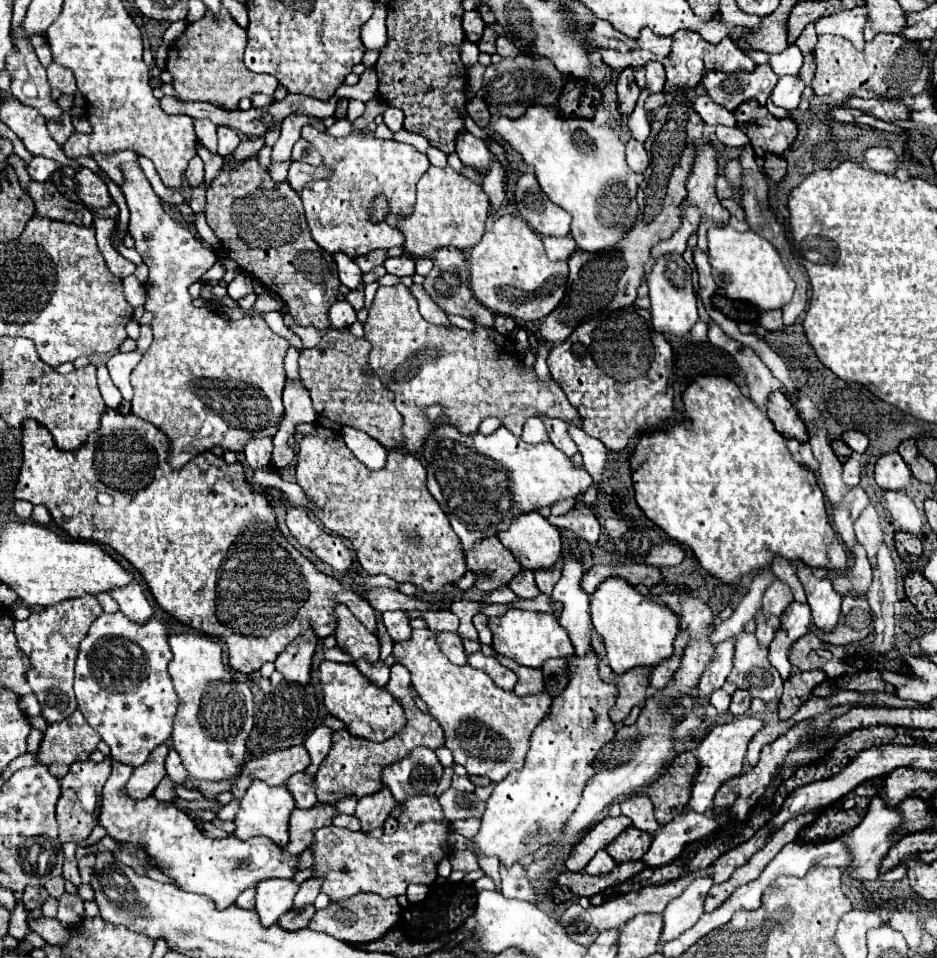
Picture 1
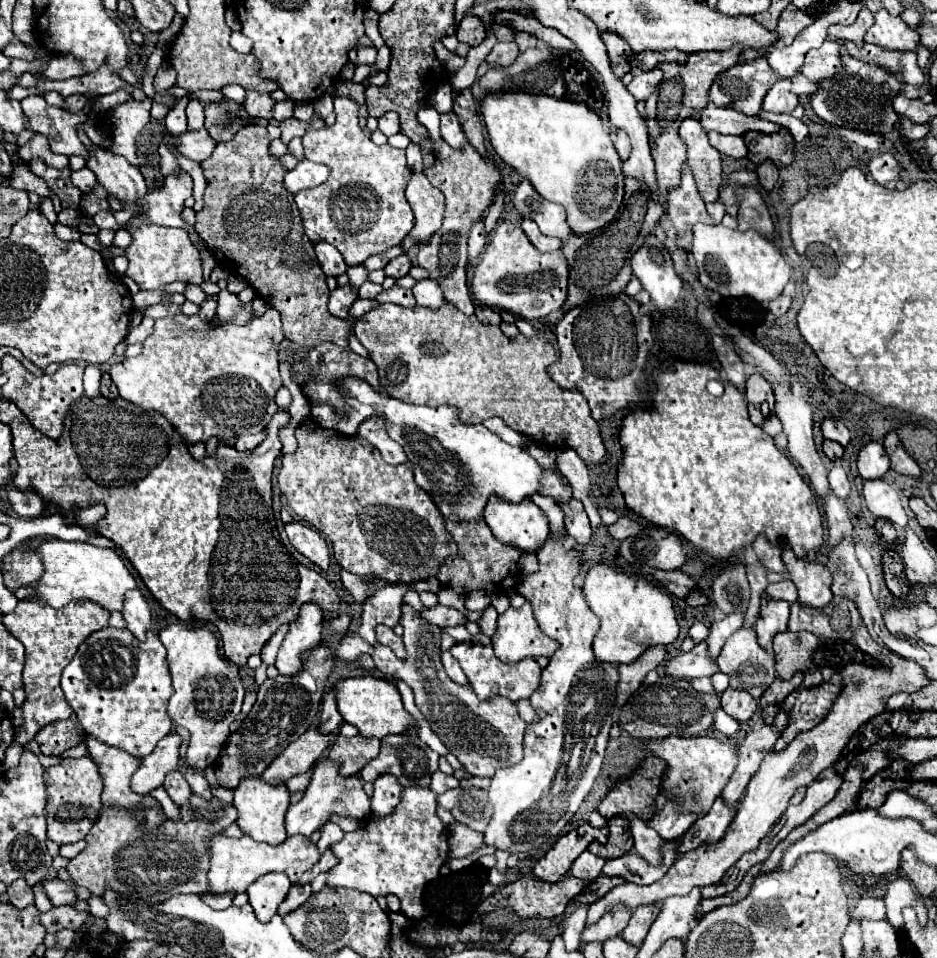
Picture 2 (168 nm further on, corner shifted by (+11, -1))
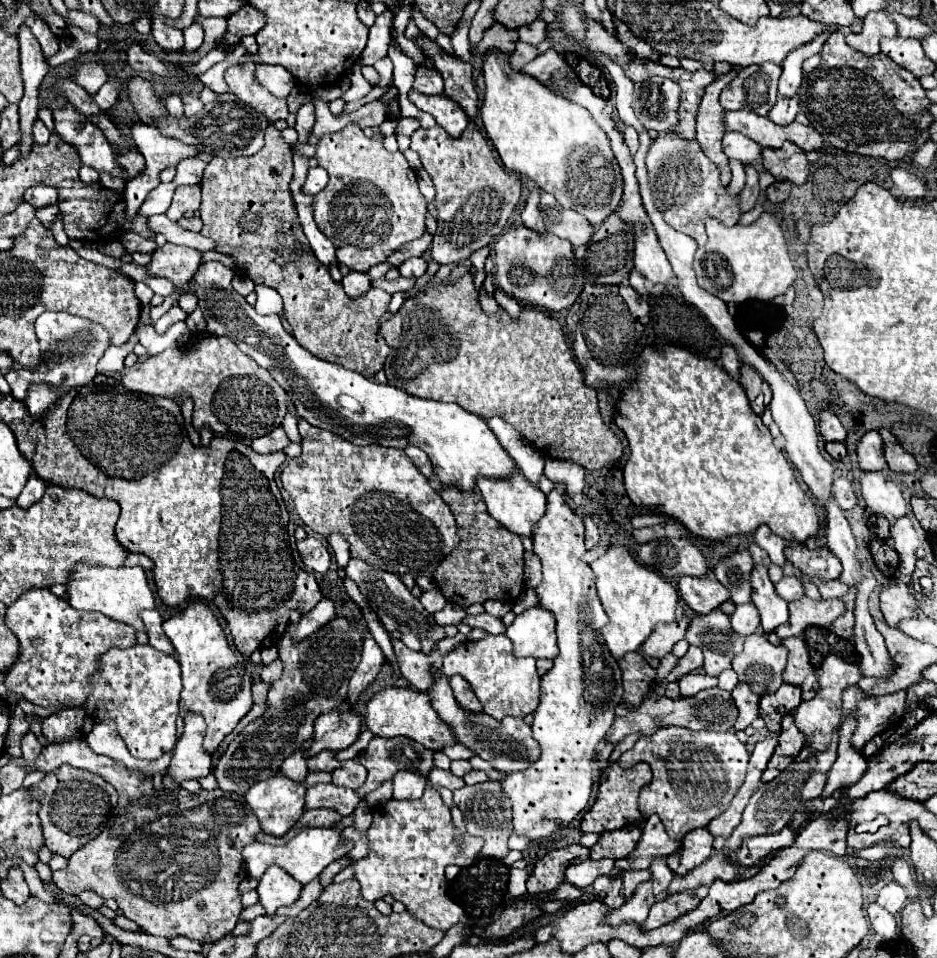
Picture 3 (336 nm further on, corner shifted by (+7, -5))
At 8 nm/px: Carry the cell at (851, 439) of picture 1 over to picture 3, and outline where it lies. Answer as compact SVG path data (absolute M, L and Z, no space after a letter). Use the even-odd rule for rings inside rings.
M822 411L818 425L826 441L840 441L840 443L846 441L846 429L842 427L840 419L832 411Z

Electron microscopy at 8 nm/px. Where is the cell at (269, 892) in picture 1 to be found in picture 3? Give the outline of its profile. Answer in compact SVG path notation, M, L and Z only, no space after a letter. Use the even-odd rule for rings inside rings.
M272 865L260 879L256 891L260 897L260 905L266 909L266 915L274 915L276 909L292 905L298 899L302 885L296 879L292 879L284 869Z

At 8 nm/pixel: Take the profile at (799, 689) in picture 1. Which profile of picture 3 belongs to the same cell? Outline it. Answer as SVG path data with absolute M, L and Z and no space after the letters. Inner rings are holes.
M780 685L780 689L772 695L762 695L760 699L760 717L766 727L774 733L780 731L780 719L786 713L792 713L802 701L802 691L796 685Z

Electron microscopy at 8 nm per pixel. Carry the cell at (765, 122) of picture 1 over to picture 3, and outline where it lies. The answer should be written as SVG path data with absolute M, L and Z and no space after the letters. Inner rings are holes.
M784 143L780 149L762 149L762 165L776 179L788 179L802 185L808 177L808 159L800 147L794 143Z

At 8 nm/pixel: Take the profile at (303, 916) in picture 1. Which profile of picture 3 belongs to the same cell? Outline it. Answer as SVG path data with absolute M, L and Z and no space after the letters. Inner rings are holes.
M338 859L338 861L334 861L334 863L330 863L320 875L318 875L318 879L320 879L320 883L324 883L324 887L326 885L330 885L332 883L332 879L334 879L334 875L342 869L342 867L346 867L348 865L348 859Z

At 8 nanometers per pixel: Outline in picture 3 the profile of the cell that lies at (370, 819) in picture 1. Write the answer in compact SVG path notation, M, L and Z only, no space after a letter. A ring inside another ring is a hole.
M398 771L392 779L392 799L396 799L396 801L420 799L420 795L424 793L424 787L426 787L426 779L420 777L418 773Z

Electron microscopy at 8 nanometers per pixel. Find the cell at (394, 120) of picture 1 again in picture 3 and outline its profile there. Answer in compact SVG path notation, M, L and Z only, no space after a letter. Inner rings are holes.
M402 117L398 119L398 125L396 125L396 135L412 135L416 129L420 129L420 123L416 119L410 119L410 117Z

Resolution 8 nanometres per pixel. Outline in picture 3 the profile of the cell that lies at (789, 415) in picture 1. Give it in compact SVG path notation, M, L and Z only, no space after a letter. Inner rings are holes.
M742 365L740 367L740 385L746 389L746 395L750 399L752 411L756 415L762 415L764 411L764 379L750 367L750 365ZM762 399L762 401L760 401Z

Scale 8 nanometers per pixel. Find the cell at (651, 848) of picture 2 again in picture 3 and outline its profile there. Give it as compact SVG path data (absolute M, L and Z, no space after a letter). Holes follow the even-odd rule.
M666 857L664 859L652 859L648 871L652 873L652 887L654 887L656 899L664 899L668 895L666 889L668 889L670 881L672 881L672 871L670 871L670 867L666 863Z

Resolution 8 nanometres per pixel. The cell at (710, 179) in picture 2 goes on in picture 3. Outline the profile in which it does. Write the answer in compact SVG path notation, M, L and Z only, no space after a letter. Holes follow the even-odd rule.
M736 69L720 75L714 83L710 83L706 87L706 93L702 97L702 103L698 107L698 117L696 117L696 141L700 143L704 155L708 155L708 159L712 159L712 163L716 163L716 167L720 169L720 183L728 185L730 183L730 167L728 167L728 157L722 153L720 141L726 133L724 125L722 125L722 115L724 109L718 103L718 97L722 93L722 89L736 77Z

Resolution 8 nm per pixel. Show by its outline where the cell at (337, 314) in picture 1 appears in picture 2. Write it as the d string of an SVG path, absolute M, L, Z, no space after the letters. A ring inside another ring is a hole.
M344 285L344 287L336 287L330 295L330 303L328 303L328 311L336 317L348 317L350 315L350 307L352 303L358 299L358 289L352 285Z

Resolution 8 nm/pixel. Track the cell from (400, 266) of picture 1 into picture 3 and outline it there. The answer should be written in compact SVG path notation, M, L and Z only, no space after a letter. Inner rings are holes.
M420 257L418 259L408 259L398 267L398 271L400 271L402 277L416 277L418 279L426 273L426 261L420 259Z

